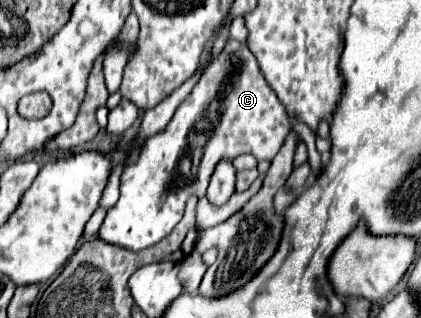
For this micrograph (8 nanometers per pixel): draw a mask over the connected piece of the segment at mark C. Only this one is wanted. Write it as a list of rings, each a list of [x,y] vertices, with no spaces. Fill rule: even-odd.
[[[228,40],[222,52],[204,70],[190,96],[180,104],[166,130],[148,138],[142,144],[140,156],[124,170],[120,178],[120,200],[108,210],[98,236],[104,242],[118,244],[128,250],[154,246],[180,222],[186,200],[190,196],[200,198],[206,194],[210,174],[222,158],[234,160],[238,154],[254,154],[258,160],[272,160],[290,130],[292,124],[288,112],[276,98],[274,90],[264,82],[252,52],[236,40]],[[214,98],[220,100],[220,114],[212,130],[212,138],[204,146],[196,174],[186,176],[180,164],[186,154],[184,148],[188,146],[188,134]]]

